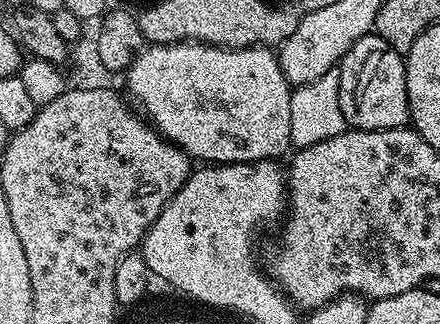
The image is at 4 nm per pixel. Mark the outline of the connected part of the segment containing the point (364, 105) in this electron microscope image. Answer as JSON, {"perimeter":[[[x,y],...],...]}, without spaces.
{"perimeter":[[[362,37],[342,58],[338,69],[338,111],[341,120],[352,129],[400,129],[410,121],[406,62],[403,54],[396,52],[383,37]]]}

